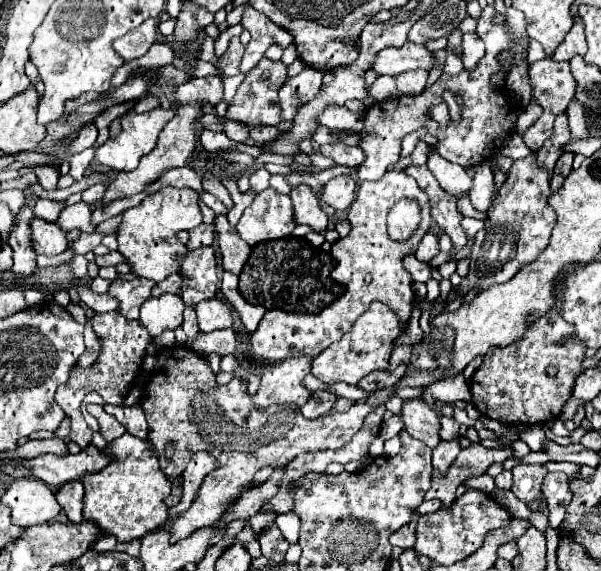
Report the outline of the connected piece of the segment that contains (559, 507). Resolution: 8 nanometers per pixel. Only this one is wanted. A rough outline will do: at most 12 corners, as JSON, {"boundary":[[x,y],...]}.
{"boundary":[[547,473],[551,529],[559,529],[571,491],[565,473]]}

